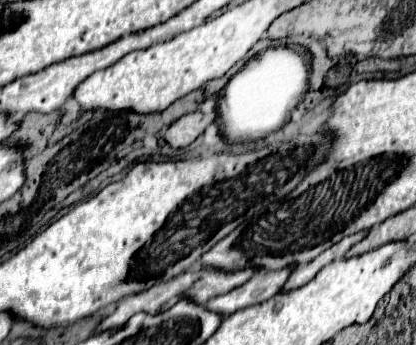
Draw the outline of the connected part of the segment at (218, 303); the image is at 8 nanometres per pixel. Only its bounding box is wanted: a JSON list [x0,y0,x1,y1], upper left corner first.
[205,268,291,316]

